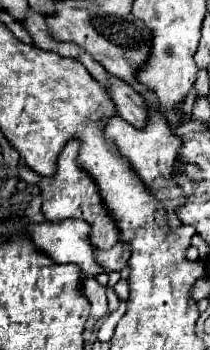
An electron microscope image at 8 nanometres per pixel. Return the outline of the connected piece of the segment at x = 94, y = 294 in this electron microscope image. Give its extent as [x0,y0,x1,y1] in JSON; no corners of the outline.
[81,276,107,330]

